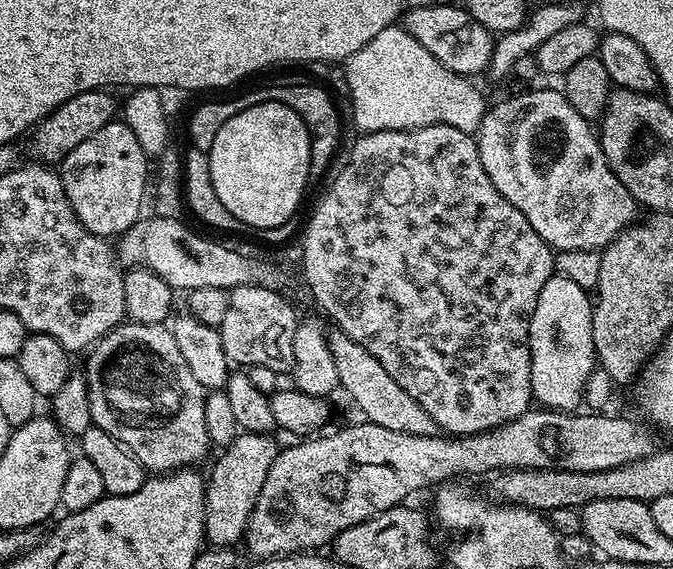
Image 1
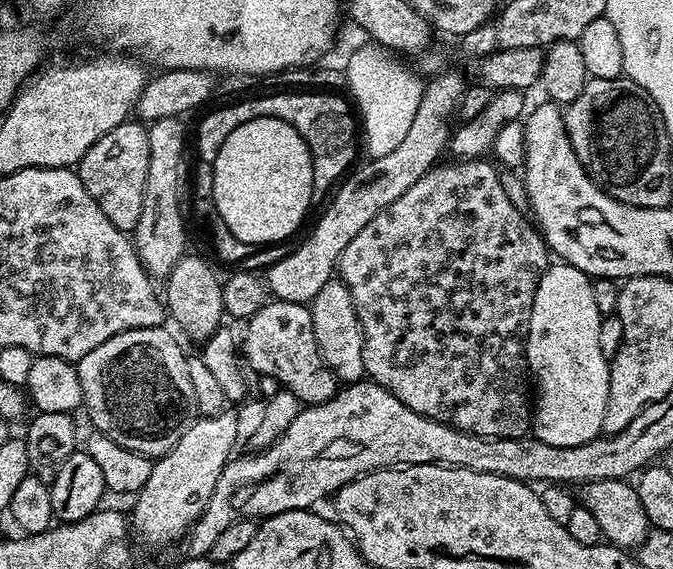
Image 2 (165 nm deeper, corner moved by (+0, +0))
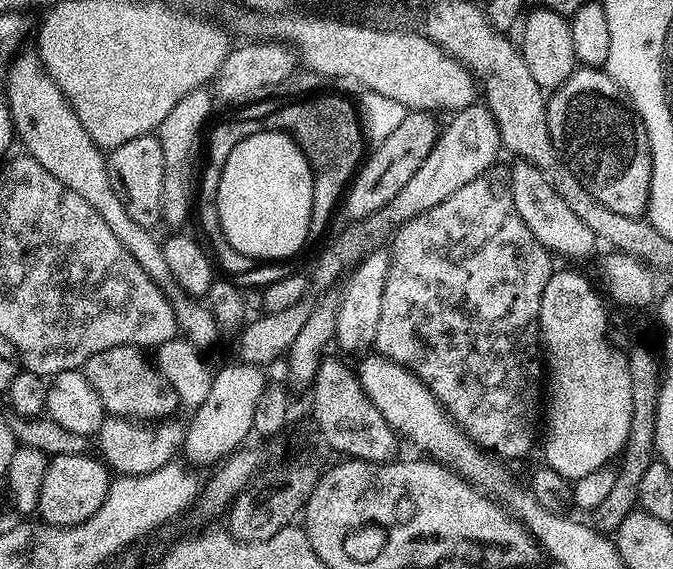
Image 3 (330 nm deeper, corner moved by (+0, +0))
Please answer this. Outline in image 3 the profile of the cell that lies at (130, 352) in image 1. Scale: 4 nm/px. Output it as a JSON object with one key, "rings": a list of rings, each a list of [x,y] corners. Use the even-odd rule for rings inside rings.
{"rings":[[[114,346],[110,350],[102,350],[102,354],[94,354],[83,366],[84,377],[94,386],[98,398],[102,398],[102,406],[109,416],[124,416],[137,422],[159,422],[177,415],[180,408],[178,394],[174,394],[174,386],[162,378],[162,374],[138,348]]]}

